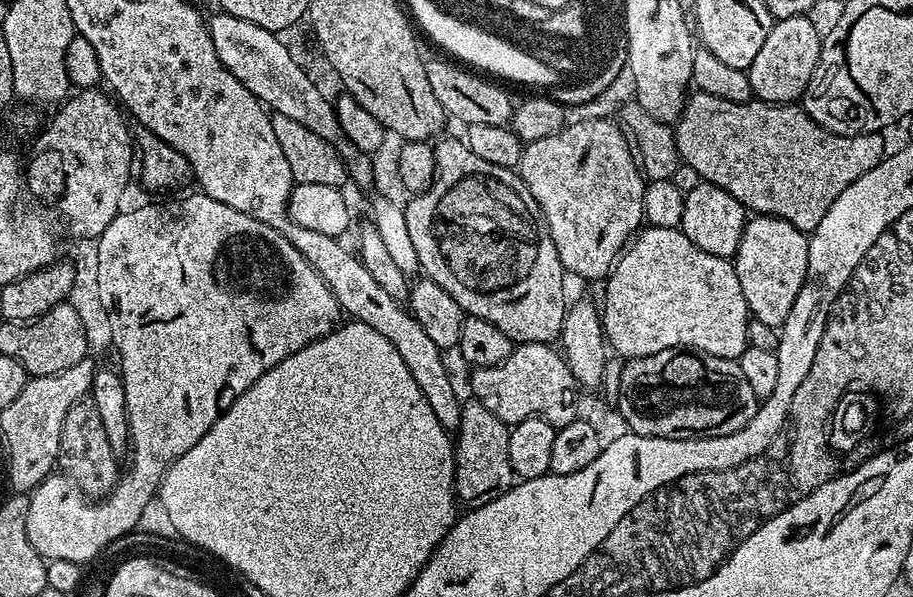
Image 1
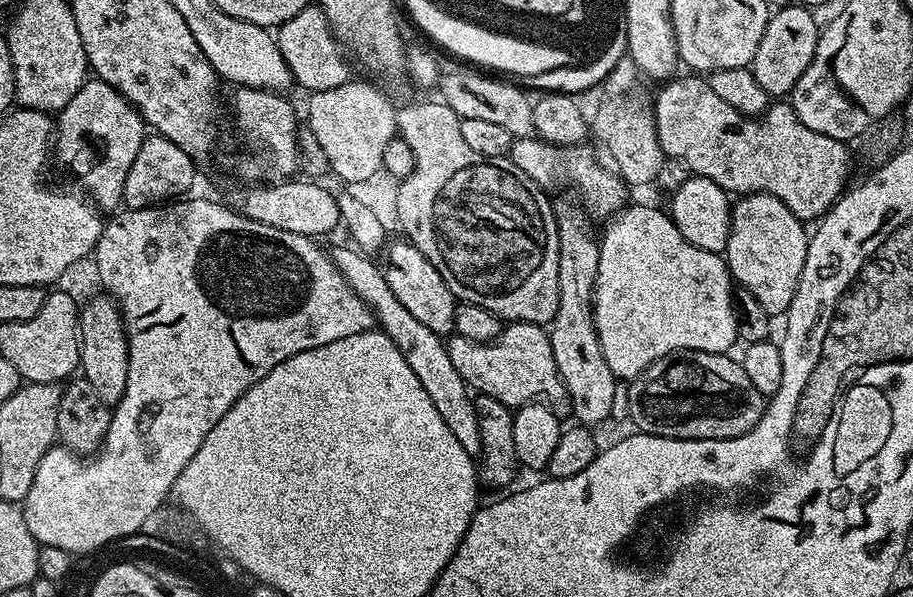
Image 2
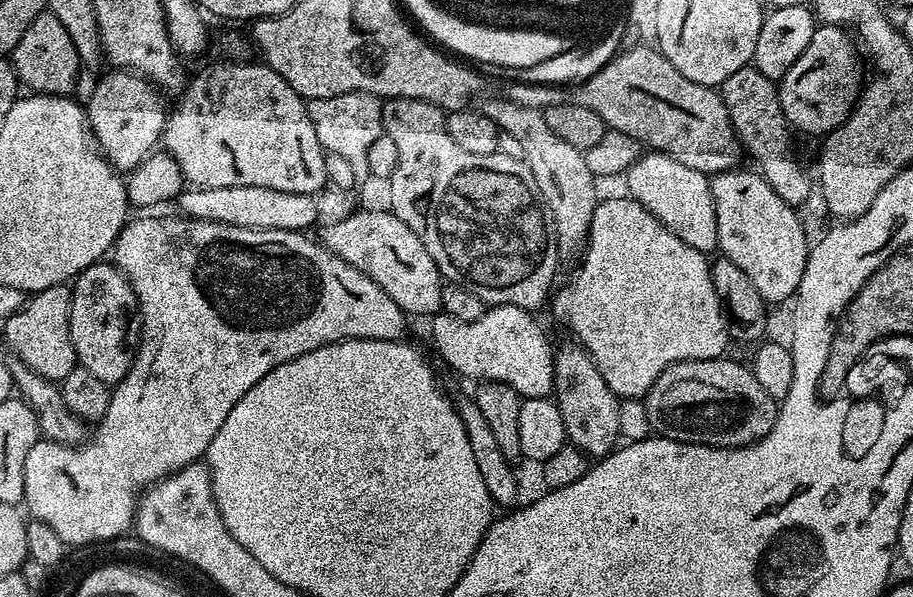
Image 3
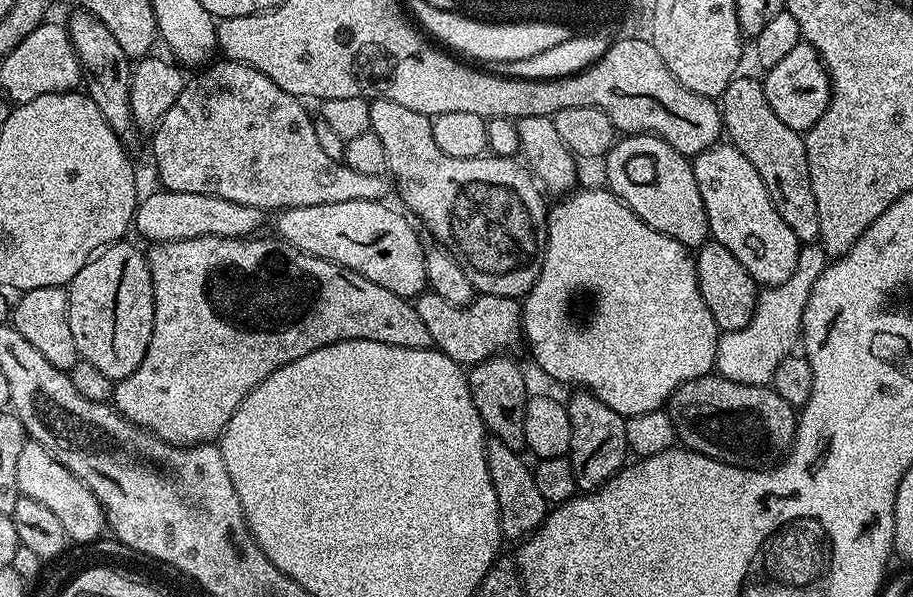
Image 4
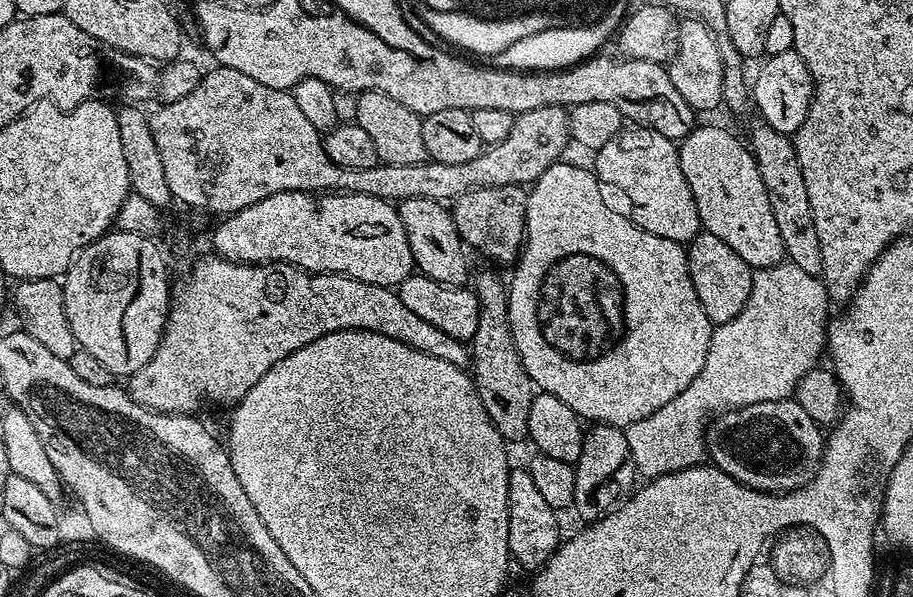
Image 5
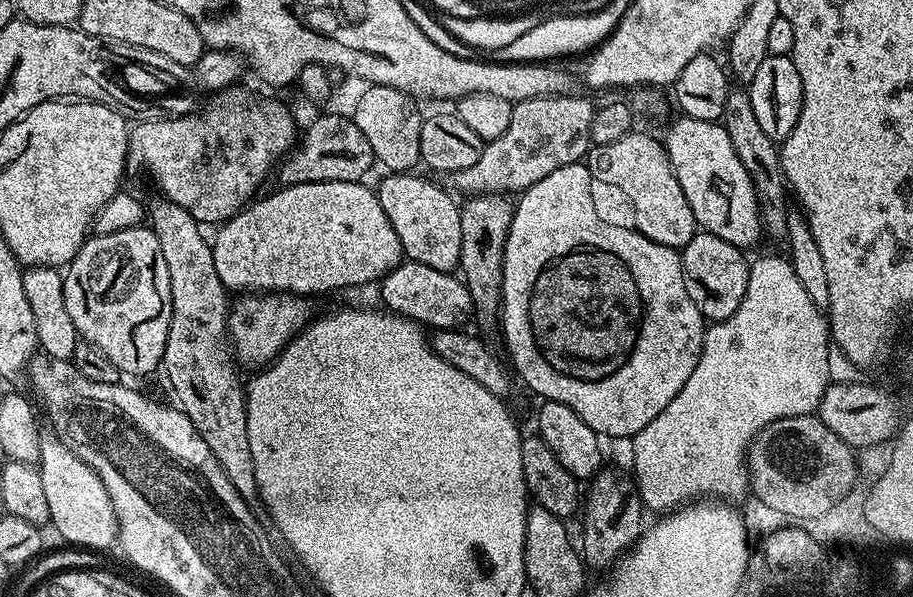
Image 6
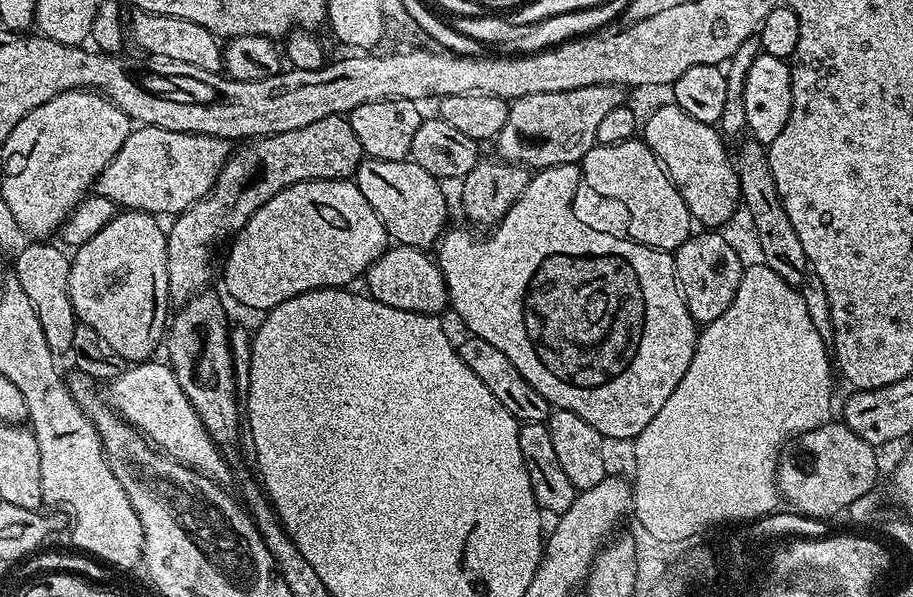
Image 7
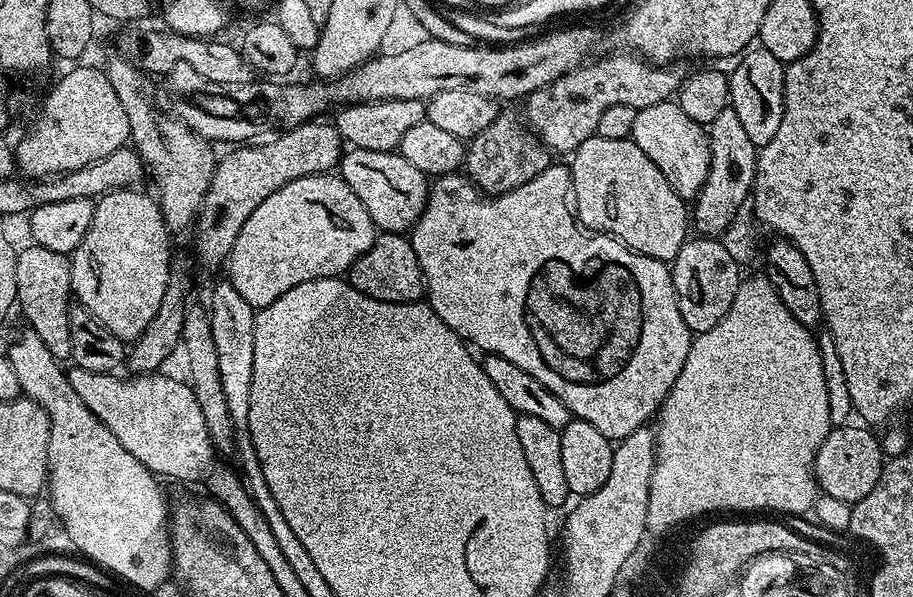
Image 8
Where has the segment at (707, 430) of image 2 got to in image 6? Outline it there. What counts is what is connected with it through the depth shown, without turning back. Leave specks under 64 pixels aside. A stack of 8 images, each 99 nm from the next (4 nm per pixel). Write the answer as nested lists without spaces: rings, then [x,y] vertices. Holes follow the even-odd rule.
[[[819,415],[791,416],[770,422],[757,432],[746,456],[748,466],[748,483],[751,495],[757,496],[768,512],[793,513],[798,516],[819,515],[826,512],[828,505],[837,498],[849,495],[857,487],[856,481],[857,453],[830,426],[820,420]]]

